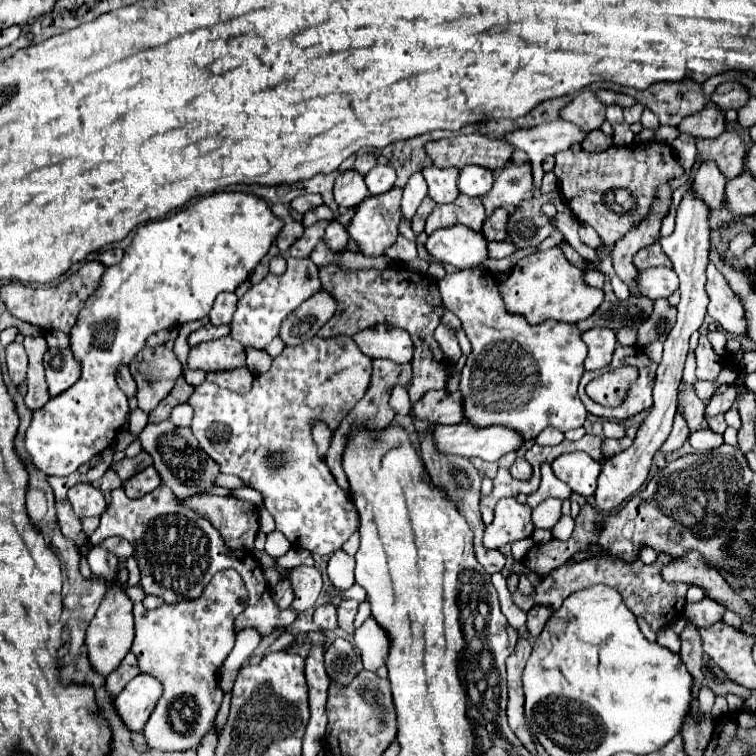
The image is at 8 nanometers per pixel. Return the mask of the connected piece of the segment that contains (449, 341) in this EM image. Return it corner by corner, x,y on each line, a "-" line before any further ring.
440,325
440,327
436,327
434,335
436,335
436,341
438,341
438,345
442,347
444,355
446,355
452,363
456,363
462,353
460,353
460,345
458,345
458,339
456,339
454,331
448,329
448,327
444,327
444,325

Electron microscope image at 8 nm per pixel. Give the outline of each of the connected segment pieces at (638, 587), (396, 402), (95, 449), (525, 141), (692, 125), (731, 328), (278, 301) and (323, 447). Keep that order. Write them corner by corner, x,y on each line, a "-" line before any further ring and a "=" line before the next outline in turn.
604,553
604,555
596,555
596,557
590,557
582,563
576,563
576,565
562,565
558,569
554,569
550,575
542,577
542,583
536,587
536,595
534,599
528,599
520,593
514,593
512,599
516,605
520,605
524,611
528,611
532,605
540,603
540,605
546,605
546,607
552,607
554,611
560,609
560,603
580,591
580,589
586,589
586,587
592,587
596,583
602,583
602,585
608,585
608,587
614,587
624,603
628,605
628,609
634,613
634,615
642,615
650,627
654,631
658,631
660,627
664,625
670,625
670,621
678,619
684,611
684,603
686,603
686,591
690,589
688,583
668,583
662,579
660,575
660,567
668,565
668,559
672,559
670,555
666,553
660,553
658,559
652,563
652,565
644,565
640,559
636,559
634,563
626,563
624,559
616,557
616,555
610,555
610,553
=
396,385
390,393
390,407
398,413
398,415
408,415
410,411
410,399
408,399
408,391
400,385
=
230,191
206,195
162,221
140,225
124,253
124,259
106,269
100,287
88,297
76,325
70,331
70,349
80,365
80,379
68,391
60,393
58,397
50,397
44,407
34,411
24,445
36,469
46,475
66,477
80,465
90,463
94,455
108,449
128,415
128,399
116,383
116,371
134,361
150,335
208,317
218,293
234,291
242,281
248,279
260,259
268,253
280,225
280,219
272,215
270,207
262,199
=
564,119
542,123
528,129
518,129
506,135
506,141
514,147
522,149
534,169
534,188
539,188
544,176
542,162
548,155
556,155
560,151
570,149
572,145
582,143
588,137
588,133
578,131
574,123
568,123
=
710,103
708,107
704,107
704,111
698,111
696,115
688,115
688,119
684,119
678,129
682,133
688,133
692,137
704,137
704,139
714,139
718,137
726,127
724,121
724,113
=
708,263
706,269
708,281
706,281
706,293
710,297
708,315
728,333
732,335
744,335
746,333
746,321
744,321
744,309
736,295
732,293
728,281
722,277
722,273
=
288,257
286,273
272,275
268,273
260,283
252,285
242,299
238,301
238,309
230,323
230,337
240,341
244,347
266,347
274,337
278,337
280,325
288,313
292,313
302,301
314,295
320,289
318,267
310,259
=
316,423
314,429
312,429
312,435
314,435
314,441
318,445
318,453
320,455
326,455
328,445
330,445
330,439
332,439
332,431
324,423

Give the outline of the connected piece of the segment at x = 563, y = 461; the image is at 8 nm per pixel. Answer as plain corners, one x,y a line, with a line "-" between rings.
566,453
554,459
554,475
562,479
572,491
590,499
596,491
596,481
602,469
602,463
592,459
588,453

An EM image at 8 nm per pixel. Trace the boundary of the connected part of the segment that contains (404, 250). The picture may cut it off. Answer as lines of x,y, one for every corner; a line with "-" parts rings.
398,235
396,243
386,251
386,255
388,255
390,259
400,259
400,261
412,261
412,259
418,259
416,243
408,241
404,235

